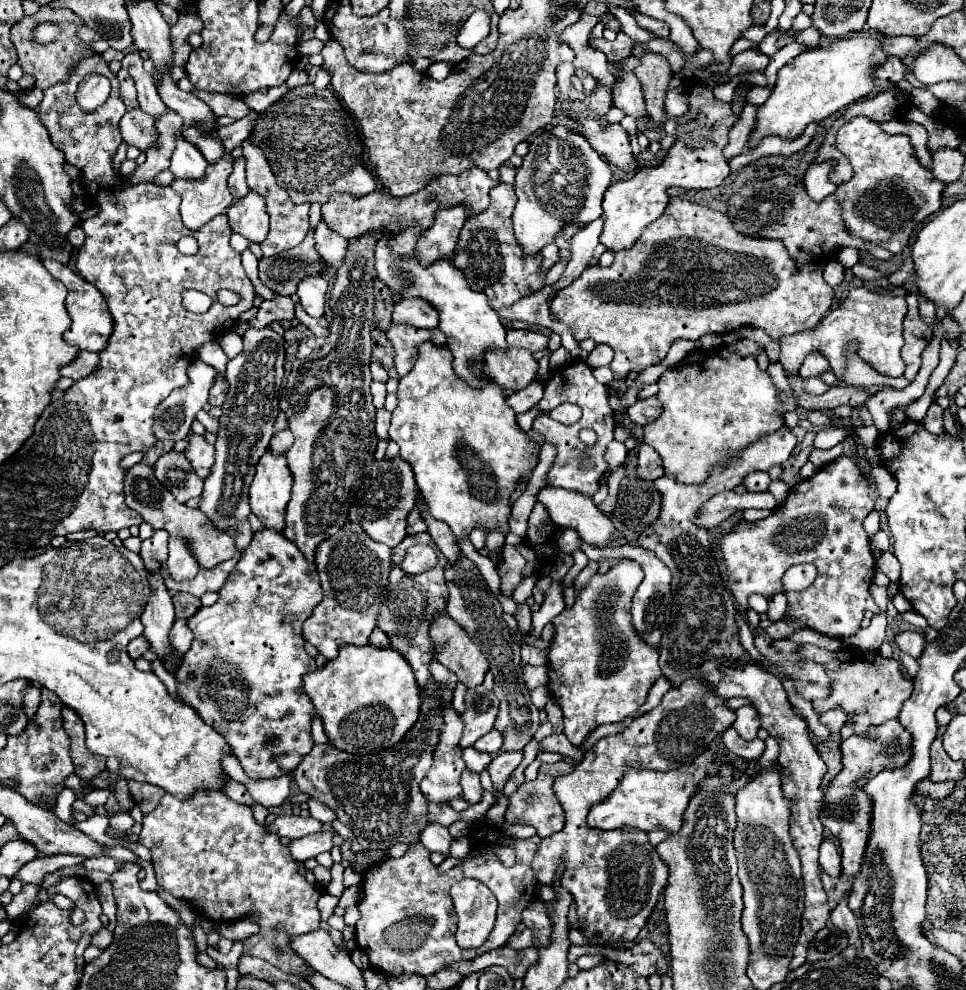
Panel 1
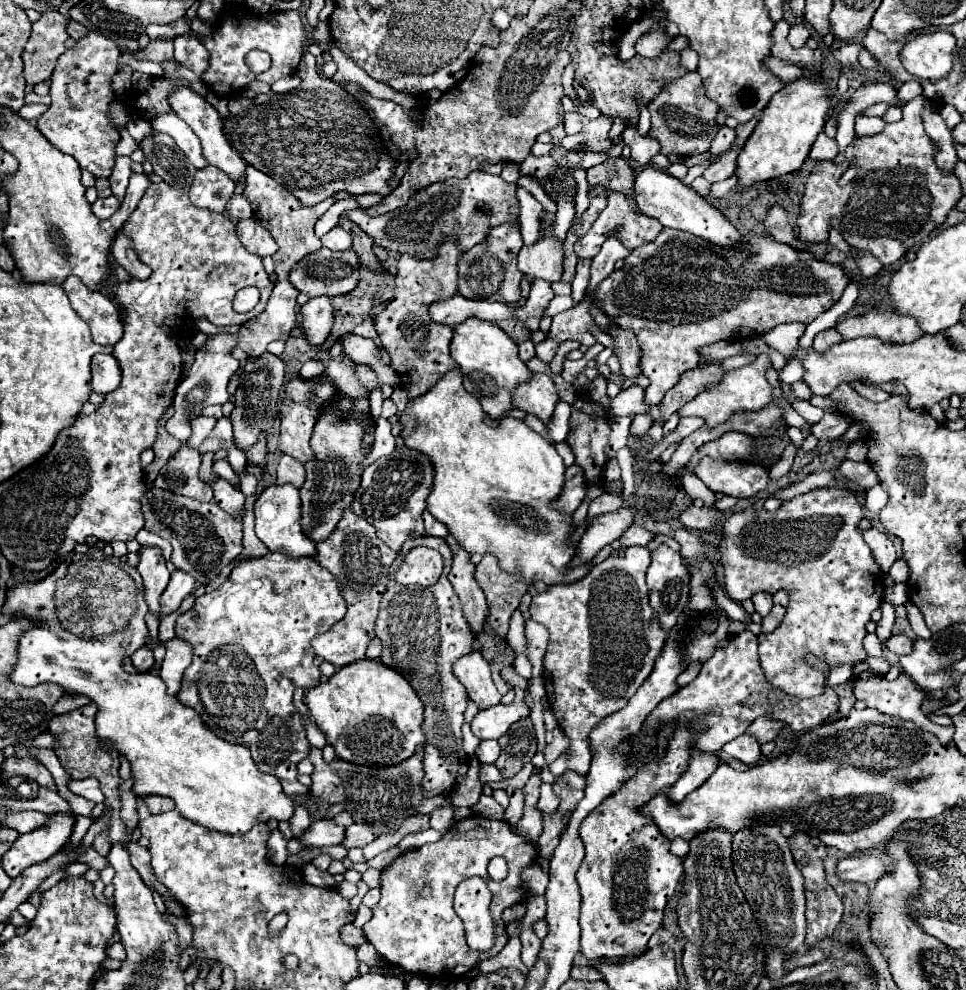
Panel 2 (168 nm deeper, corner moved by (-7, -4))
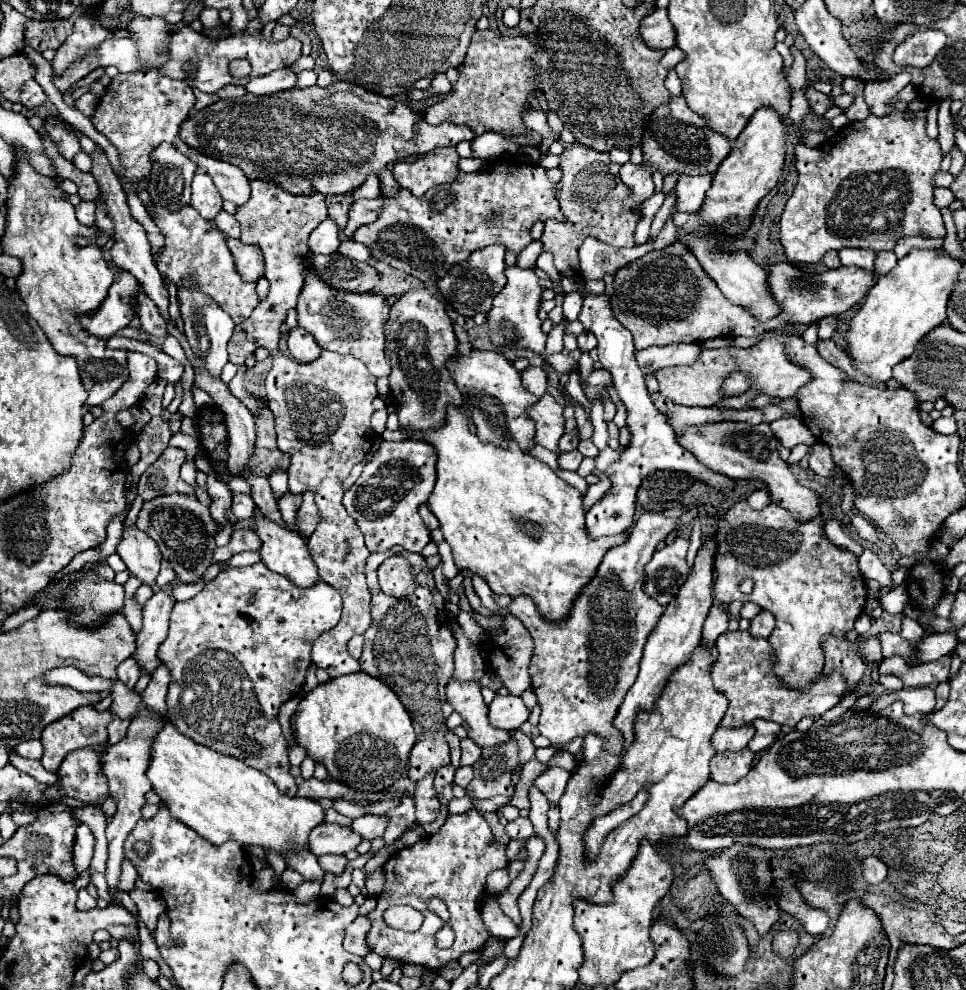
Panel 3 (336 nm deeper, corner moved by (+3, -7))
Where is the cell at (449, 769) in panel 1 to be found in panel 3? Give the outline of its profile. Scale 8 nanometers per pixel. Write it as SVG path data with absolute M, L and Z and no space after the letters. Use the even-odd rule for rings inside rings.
M396 547L384 553L372 553L366 559L364 571L366 583L372 593L372 625L364 633L366 641L360 665L364 673L386 683L410 713L416 729L416 743L410 751L408 777L412 781L420 781L428 771L440 769L442 765L450 763L450 749L444 739L444 733L448 731L446 719L454 709L446 701L446 685L454 677L456 641L450 631L450 619L444 611L444 599L438 593L432 571L428 569L420 553L400 553ZM392 555L402 555L416 573L418 587L412 595L404 599L384 595L378 585L376 571Z

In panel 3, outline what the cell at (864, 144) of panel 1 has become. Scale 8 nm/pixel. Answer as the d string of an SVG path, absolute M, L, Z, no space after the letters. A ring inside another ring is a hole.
M894 111L886 117L870 115L864 121L854 121L836 131L824 145L810 149L796 145L794 165L798 183L782 213L780 243L792 263L818 263L830 249L870 247L876 253L894 249L900 237L928 235L944 237L940 209L932 203L932 177L940 169L942 153L936 139L926 135L926 111L916 111L906 117L904 111Z

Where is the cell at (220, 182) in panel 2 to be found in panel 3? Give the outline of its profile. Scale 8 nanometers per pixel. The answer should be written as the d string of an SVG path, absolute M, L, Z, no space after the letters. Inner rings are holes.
M196 173L192 179L192 201L190 205L200 213L202 219L212 221L222 211L222 197L216 185L206 173Z

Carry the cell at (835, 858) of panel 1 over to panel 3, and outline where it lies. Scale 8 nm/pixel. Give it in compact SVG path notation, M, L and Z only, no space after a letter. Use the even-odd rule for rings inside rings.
M866 857L862 861L862 871L864 871L864 879L870 883L870 885L878 885L886 879L888 875L888 867L886 863L882 863L878 857Z

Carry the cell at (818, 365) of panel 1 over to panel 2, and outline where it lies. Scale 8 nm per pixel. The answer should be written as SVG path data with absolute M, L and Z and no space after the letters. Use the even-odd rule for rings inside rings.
M832 328L830 330L824 330L824 332L820 332L820 334L816 334L816 338L814 338L814 350L818 352L818 354L824 354L824 352L828 352L834 344L838 344L838 342L842 342L842 336L838 336Z

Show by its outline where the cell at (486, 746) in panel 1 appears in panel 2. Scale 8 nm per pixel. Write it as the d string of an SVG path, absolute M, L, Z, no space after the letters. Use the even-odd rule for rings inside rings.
M484 740L480 742L480 746L476 748L476 758L482 762L482 764L494 764L496 758L500 756L500 744L498 740Z

